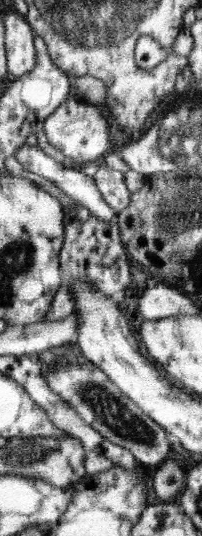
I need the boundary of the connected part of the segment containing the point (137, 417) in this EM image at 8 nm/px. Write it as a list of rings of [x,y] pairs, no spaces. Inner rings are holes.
[[[55,366],[55,372],[51,368],[45,368],[43,375],[47,384],[51,386],[51,392],[55,392],[59,398],[63,399],[63,402],[67,402],[69,406],[72,406],[73,410],[79,414],[79,418],[83,418],[93,430],[97,430],[101,436],[105,436],[107,440],[111,440],[119,446],[123,446],[133,454],[140,466],[158,465],[165,462],[165,459],[169,456],[169,444],[165,440],[165,432],[163,427],[153,422],[152,417],[148,415],[140,405],[137,405],[134,401],[129,399],[129,396],[125,395],[123,391],[108,376],[107,373],[102,372],[95,366]]]

